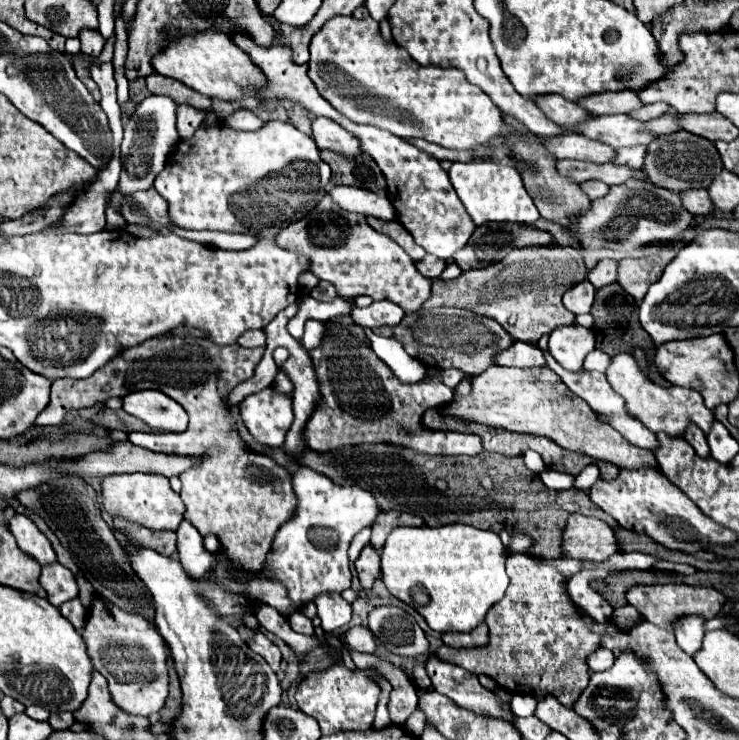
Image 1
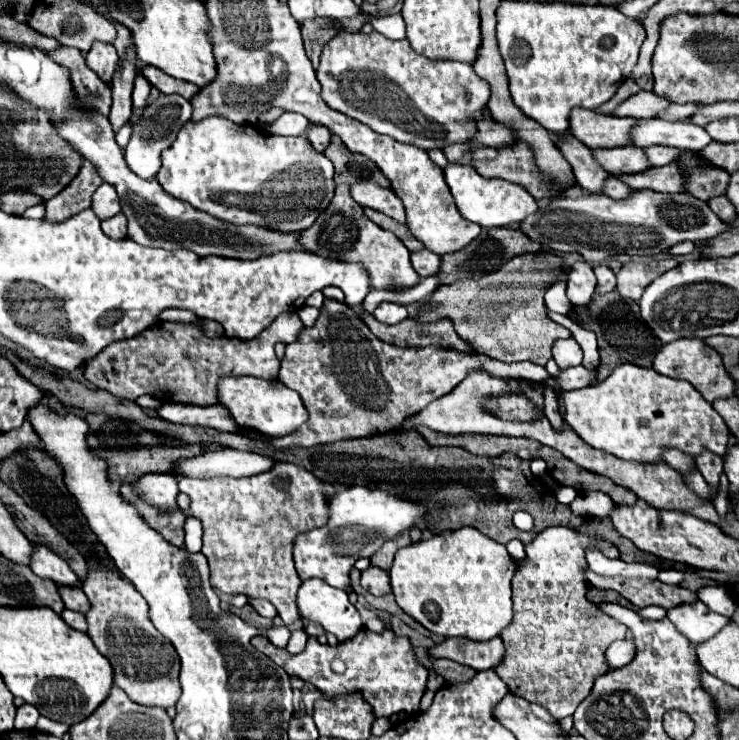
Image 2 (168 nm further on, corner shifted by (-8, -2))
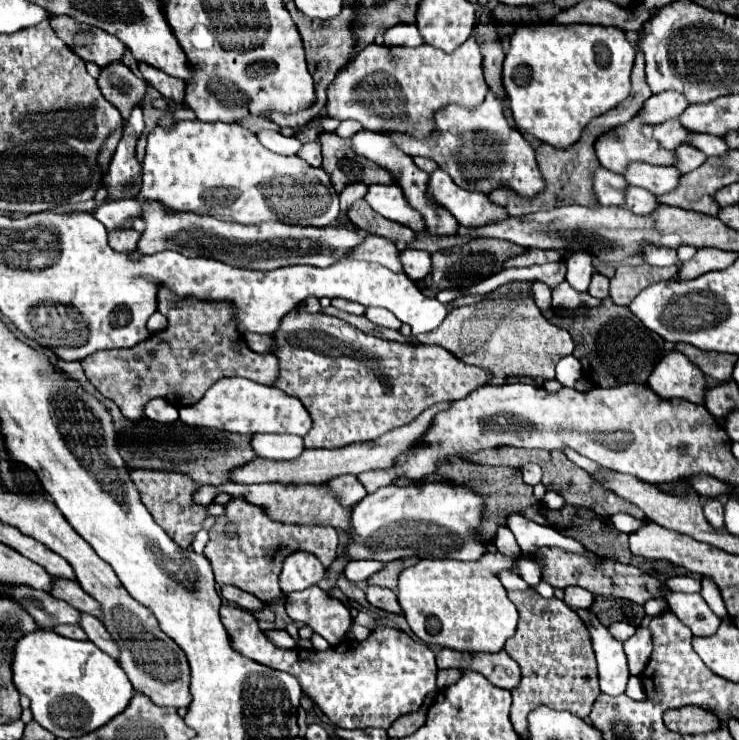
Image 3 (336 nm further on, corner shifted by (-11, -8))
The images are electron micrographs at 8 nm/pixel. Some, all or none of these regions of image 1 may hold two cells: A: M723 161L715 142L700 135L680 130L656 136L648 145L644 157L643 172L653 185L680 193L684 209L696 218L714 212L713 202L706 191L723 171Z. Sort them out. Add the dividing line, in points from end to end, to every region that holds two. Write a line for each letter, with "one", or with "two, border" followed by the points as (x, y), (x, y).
A: two, border (706, 189), (697, 187), (679, 192)

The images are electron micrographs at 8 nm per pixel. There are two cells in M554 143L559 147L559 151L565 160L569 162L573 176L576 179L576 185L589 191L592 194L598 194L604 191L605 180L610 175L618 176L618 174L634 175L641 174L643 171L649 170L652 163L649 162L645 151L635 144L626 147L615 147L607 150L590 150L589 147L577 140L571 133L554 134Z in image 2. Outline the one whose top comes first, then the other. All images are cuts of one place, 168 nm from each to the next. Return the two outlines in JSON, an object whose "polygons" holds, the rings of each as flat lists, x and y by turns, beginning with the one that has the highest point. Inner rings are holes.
{"polygons":[[[569,132,553,136,554,143,569,162,576,185,592,194,604,191,605,180,610,177,610,173,595,160,592,150]],[[635,144,607,150,592,150,592,152,595,160,612,176,641,174,652,167,644,149]]]}

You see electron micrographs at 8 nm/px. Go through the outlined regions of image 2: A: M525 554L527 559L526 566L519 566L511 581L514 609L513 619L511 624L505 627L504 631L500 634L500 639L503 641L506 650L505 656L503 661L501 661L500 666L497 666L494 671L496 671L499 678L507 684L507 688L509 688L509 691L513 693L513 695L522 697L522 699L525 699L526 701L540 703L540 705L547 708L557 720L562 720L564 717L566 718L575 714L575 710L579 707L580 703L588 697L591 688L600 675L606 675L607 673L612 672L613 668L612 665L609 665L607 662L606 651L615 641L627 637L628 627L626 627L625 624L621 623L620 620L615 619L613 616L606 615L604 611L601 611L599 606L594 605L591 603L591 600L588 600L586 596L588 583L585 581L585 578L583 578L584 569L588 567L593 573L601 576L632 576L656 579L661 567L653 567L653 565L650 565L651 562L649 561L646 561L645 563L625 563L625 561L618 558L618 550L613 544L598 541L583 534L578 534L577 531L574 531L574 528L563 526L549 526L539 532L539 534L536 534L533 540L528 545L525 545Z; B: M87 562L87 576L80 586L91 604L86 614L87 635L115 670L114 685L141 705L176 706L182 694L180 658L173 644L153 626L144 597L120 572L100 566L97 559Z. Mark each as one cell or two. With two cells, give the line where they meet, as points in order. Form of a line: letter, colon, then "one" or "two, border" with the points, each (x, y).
A: two, border (618, 558), (611, 558), (601, 550), (590, 545), (584, 552), (585, 564), (587, 566)
B: one

